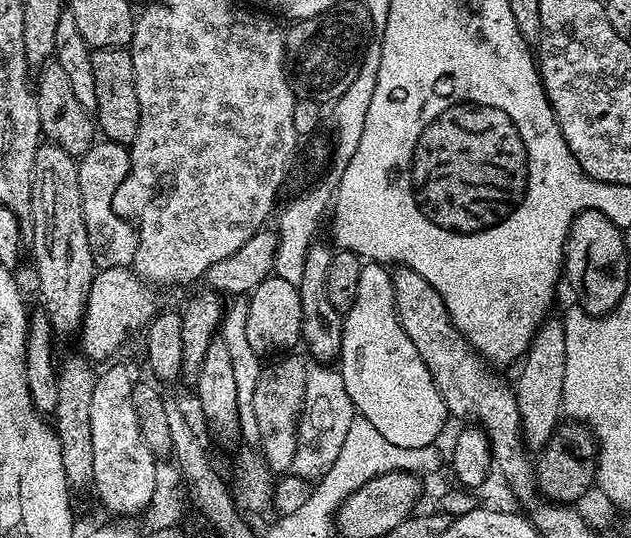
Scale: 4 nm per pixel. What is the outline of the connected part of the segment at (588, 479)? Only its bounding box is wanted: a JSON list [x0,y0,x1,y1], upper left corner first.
[534,420,599,506]

